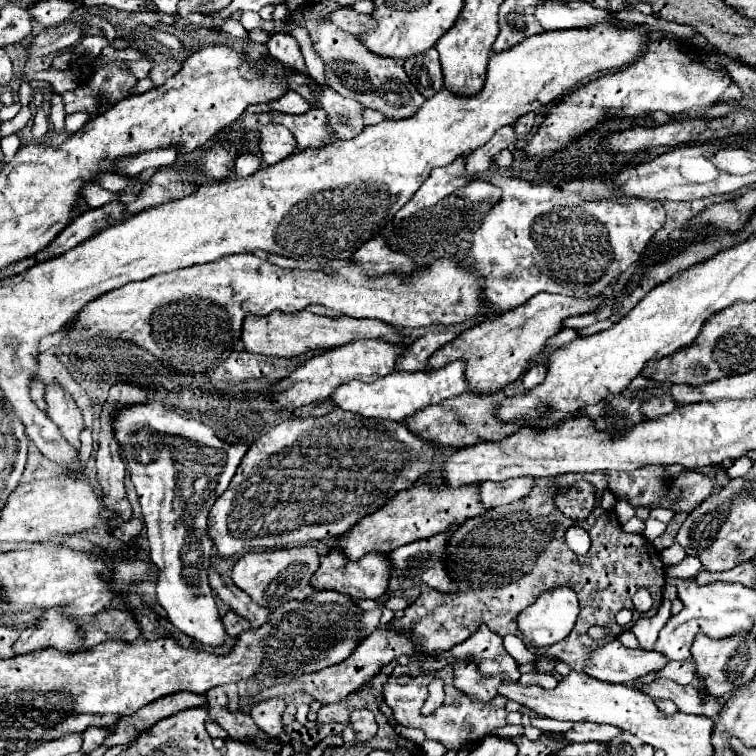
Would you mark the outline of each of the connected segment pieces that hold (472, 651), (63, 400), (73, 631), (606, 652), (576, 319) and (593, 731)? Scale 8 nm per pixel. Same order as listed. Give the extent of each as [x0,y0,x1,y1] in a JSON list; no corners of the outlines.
[[442,624,520,682],[44,384,84,450],[14,612,78,654],[584,638,668,684],[562,308,602,328],[564,724,620,742]]

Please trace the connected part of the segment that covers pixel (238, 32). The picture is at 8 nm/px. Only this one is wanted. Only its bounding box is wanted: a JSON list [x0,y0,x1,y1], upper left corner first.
[222,18,248,38]

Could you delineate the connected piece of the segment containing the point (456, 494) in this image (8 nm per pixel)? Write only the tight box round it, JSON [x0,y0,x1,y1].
[336,482,484,560]

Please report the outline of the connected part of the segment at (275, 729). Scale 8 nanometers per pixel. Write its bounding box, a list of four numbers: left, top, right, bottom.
[250,698,286,736]

